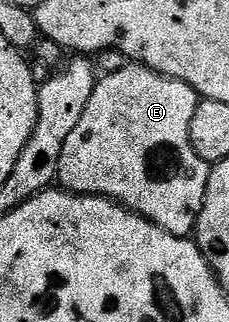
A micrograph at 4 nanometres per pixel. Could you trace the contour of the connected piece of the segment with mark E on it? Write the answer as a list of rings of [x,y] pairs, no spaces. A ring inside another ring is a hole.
[[[129,62],[122,70],[103,75],[94,85],[92,98],[88,98],[88,106],[80,114],[80,122],[68,134],[68,142],[64,142],[57,183],[78,196],[106,196],[168,230],[168,234],[193,237],[211,169],[192,150],[192,114],[196,114],[199,99],[198,92],[188,82],[165,76],[143,64]]]

